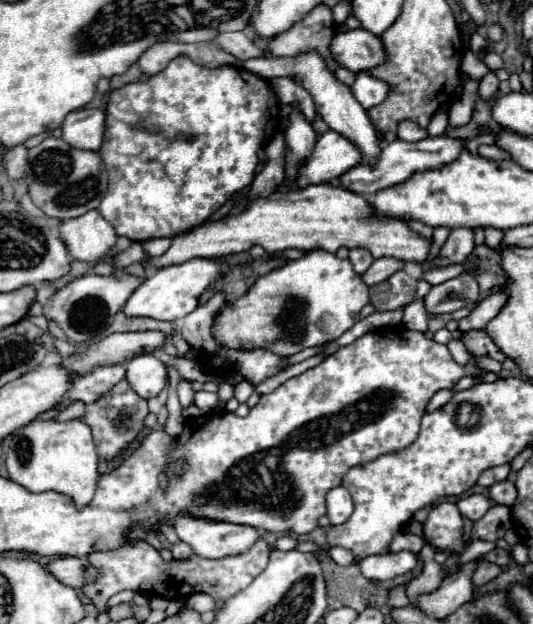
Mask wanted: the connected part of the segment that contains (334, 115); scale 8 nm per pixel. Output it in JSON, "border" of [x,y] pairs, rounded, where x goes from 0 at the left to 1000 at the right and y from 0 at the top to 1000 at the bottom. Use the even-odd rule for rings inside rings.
{"border":[[[574,82],[574,85],[552,88],[552,91],[465,95],[465,98],[454,98],[454,107],[465,111],[469,117],[480,117],[480,120],[495,123],[495,127],[514,127],[514,123],[548,123],[548,127],[555,127],[589,155],[593,178],[604,184],[612,200],[619,207],[634,210],[638,216],[653,220],[657,226],[664,226],[679,242],[679,252],[683,252],[679,258],[683,261],[702,261],[705,258],[705,252],[713,248],[713,223],[709,223],[709,213],[705,213],[702,200],[694,197],[694,188],[690,188],[687,175],[664,159],[657,139],[627,123],[627,117],[615,111],[608,91],[597,82]]]}

